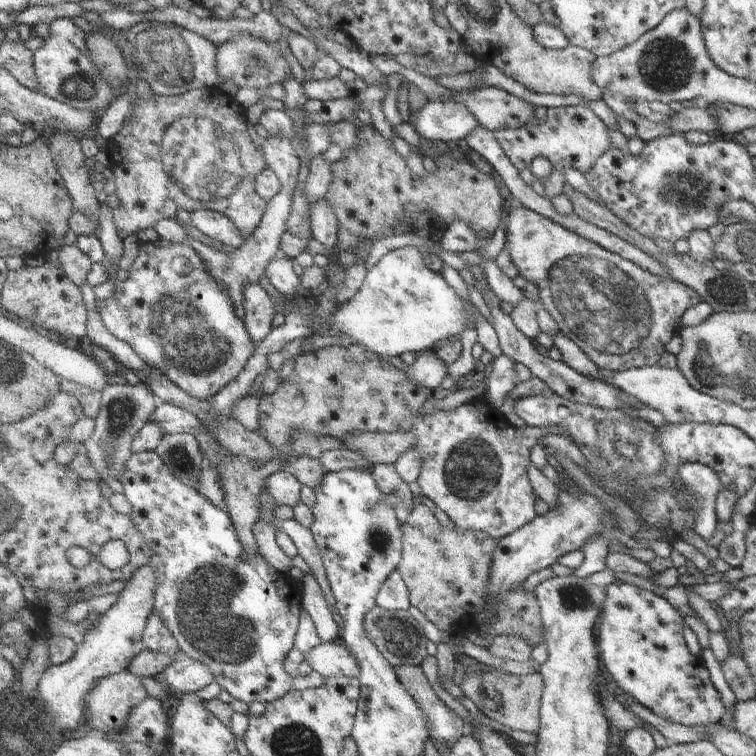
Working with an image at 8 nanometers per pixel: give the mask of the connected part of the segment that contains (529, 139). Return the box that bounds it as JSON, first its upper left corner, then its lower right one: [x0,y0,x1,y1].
[493,101,611,176]

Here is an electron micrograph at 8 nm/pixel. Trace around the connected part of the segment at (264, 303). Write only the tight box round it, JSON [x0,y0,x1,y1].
[241,283,277,343]

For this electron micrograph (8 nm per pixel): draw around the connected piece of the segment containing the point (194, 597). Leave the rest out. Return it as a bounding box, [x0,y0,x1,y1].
[120,450,304,705]

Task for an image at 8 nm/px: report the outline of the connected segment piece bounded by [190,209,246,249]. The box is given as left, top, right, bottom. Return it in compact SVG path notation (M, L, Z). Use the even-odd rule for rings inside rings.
M211 209L190 212L190 224L208 237L238 249L246 241L239 226L228 216Z

